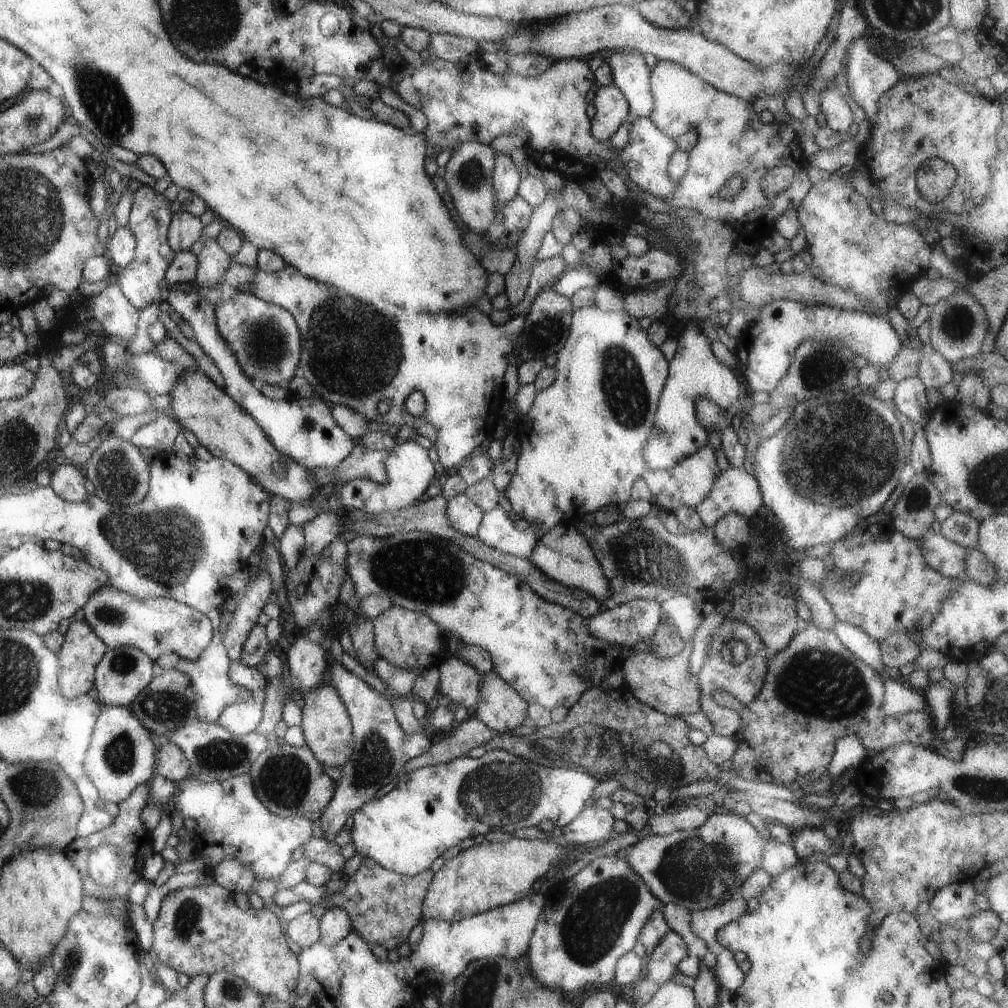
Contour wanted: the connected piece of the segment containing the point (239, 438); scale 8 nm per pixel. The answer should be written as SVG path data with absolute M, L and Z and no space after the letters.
M199 369L184 370L179 382L175 382L169 390L171 404L167 409L182 430L189 430L211 456L231 462L233 466L243 470L255 484L259 484L270 496L279 496L293 504L307 505L311 494L319 485L307 474L307 469L293 462L291 458L277 452L267 436L255 420L247 415L224 392L217 387Z

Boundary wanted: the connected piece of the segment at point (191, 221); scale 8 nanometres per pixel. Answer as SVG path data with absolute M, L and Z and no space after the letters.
M180 210L173 212L167 228L167 244L173 253L189 250L202 236L203 228L199 217Z

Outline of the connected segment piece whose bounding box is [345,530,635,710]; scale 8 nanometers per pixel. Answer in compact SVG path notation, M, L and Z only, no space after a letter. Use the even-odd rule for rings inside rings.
M397 532L391 536L385 538L375 538L371 536L357 536L353 538L349 544L347 544L347 556L345 556L345 572L349 574L347 576L353 585L354 595L360 599L368 595L375 596L387 596L392 601L392 605L405 608L407 611L417 611L425 614L441 631L446 634L451 634L453 638L457 638L460 643L465 645L477 646L481 650L485 650L491 658L491 671L492 676L497 676L501 678L515 693L519 694L519 697L527 704L538 704L545 709L552 709L559 706L566 707L569 709L575 702L581 697L581 694L585 690L594 688L595 686L600 686L601 682L609 674L616 670L624 664L625 658L634 654L635 651L625 650L625 648L619 648L618 645L609 646L603 644L601 640L593 638L593 636L587 636L587 632L583 630L584 618L581 618L579 614L567 610L567 608L561 608L557 604L551 604L541 600L537 594L533 594L530 588L527 587L525 582L521 582L517 576L507 574L506 571L501 570L497 566L492 566L489 562L484 562L478 560L471 556L471 554L461 550L447 542L447 540L441 540L439 538L433 538L431 534L427 532Z

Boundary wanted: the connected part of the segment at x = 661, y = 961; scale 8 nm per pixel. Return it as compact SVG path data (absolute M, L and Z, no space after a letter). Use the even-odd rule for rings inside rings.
M670 932L663 936L663 939L653 948L647 965L645 966L645 976L647 979L657 984L663 984L673 977L676 967L687 955L685 942L679 934Z

